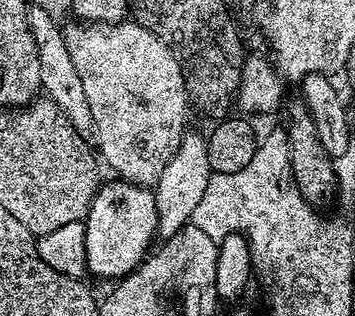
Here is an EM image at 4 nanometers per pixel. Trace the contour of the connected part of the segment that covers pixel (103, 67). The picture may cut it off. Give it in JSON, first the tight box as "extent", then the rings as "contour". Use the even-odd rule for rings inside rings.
{"extent":[62,20,188,188],"contour":[[[78,20],[73,24],[75,26],[67,25],[63,29],[62,39],[64,44],[68,44],[68,54],[72,56],[72,62],[76,64],[76,70],[84,80],[84,92],[88,95],[88,108],[92,108],[101,161],[105,165],[107,162],[123,182],[134,182],[147,188],[157,187],[164,168],[174,155],[174,149],[188,133],[188,95],[182,65],[176,60],[166,39],[136,21],[87,24]]]}

